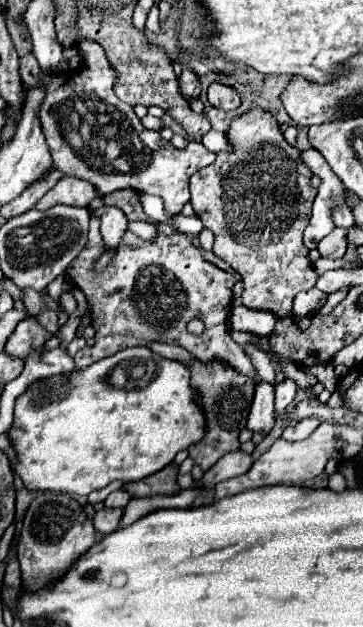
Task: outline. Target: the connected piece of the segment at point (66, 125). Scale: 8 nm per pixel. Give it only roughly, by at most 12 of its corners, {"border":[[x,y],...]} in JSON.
{"border":[[103,49],[79,71],[19,59],[55,167],[103,195],[159,195],[167,215],[215,153],[175,149],[113,93]]}

